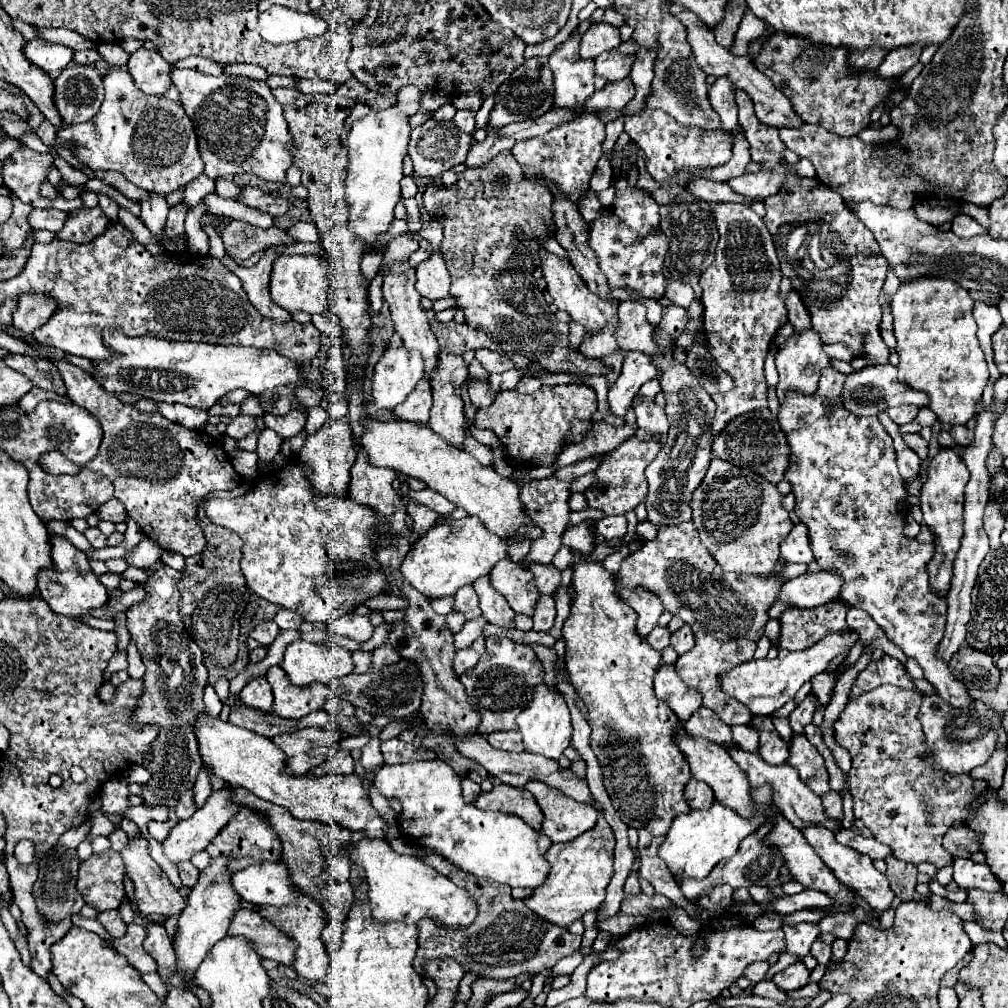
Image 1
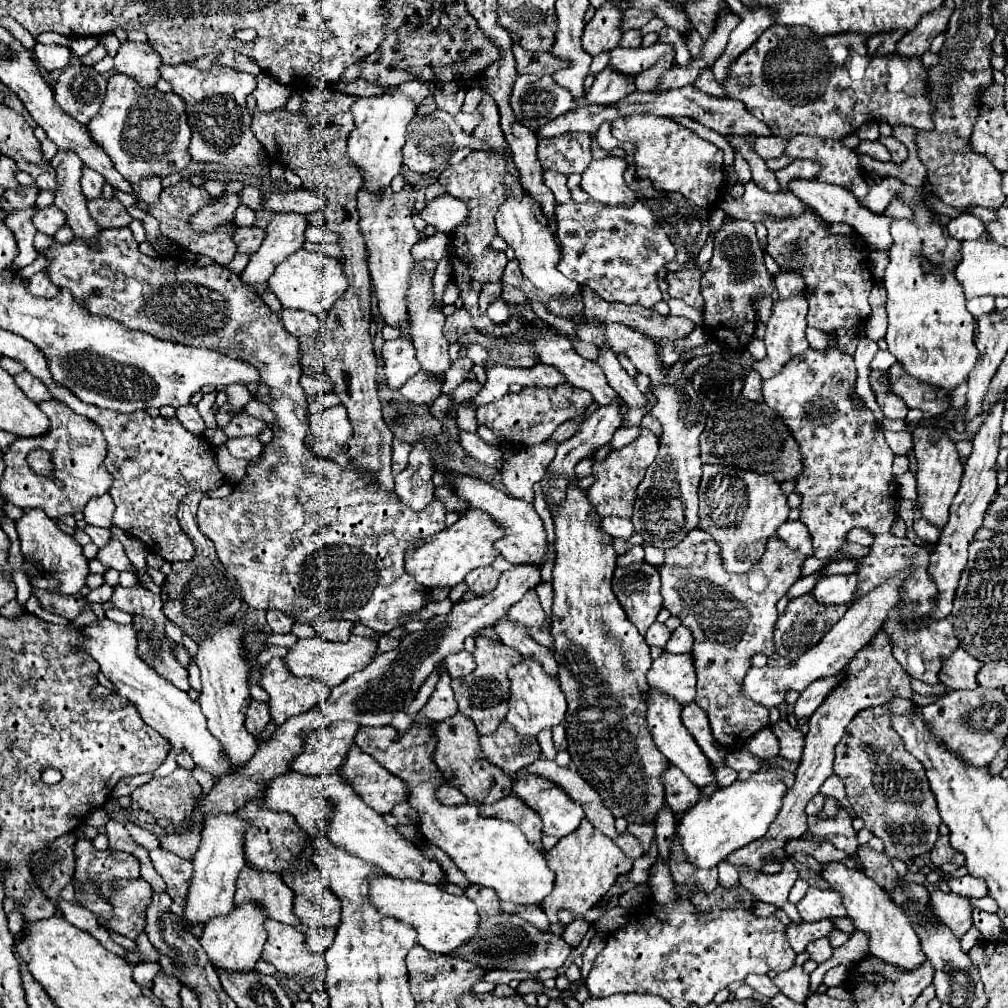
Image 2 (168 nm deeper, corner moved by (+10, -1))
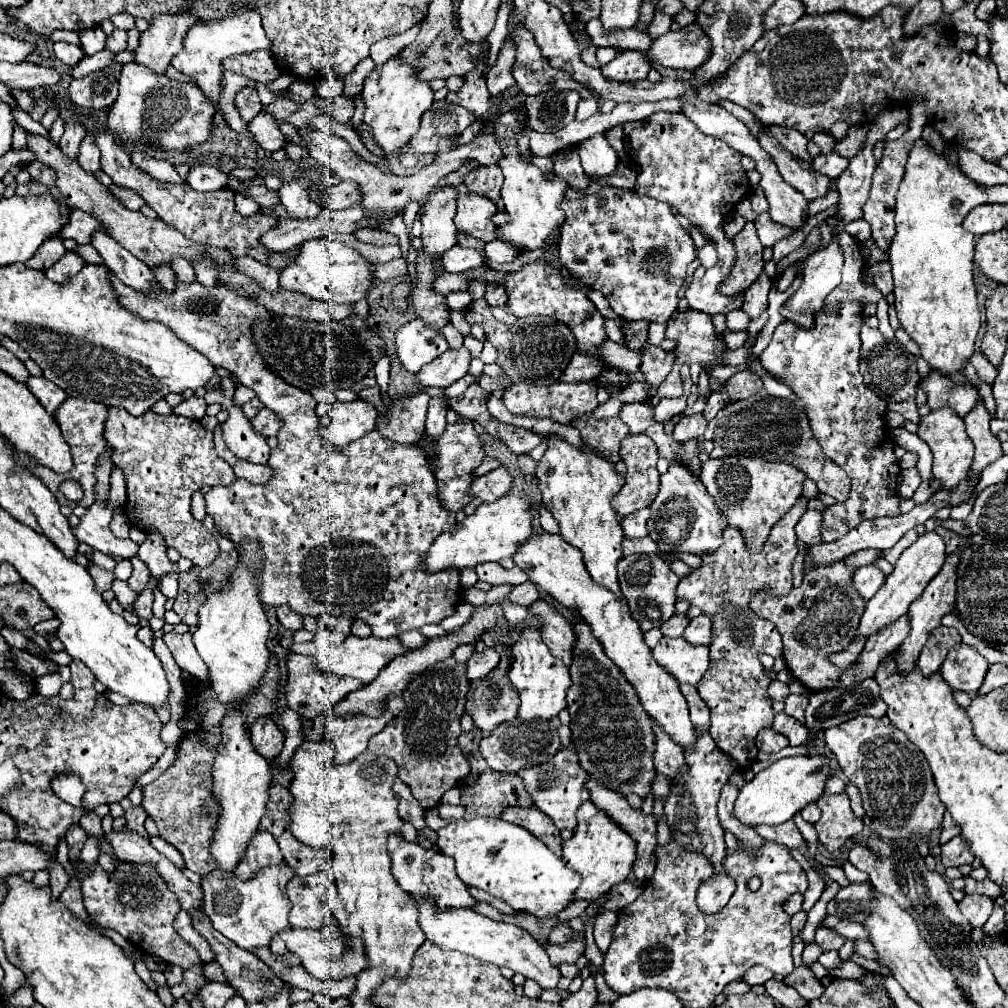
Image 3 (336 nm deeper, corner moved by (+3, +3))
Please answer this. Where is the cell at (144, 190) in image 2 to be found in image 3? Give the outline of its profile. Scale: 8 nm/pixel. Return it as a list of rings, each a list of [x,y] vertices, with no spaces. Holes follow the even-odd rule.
[[[136,151],[136,153],[132,153],[132,163],[134,163],[140,171],[148,173],[148,175],[150,175],[152,179],[156,179],[156,181],[184,181],[184,179],[176,173],[174,165],[170,165],[168,161],[160,161],[160,159],[154,159],[154,157],[150,157],[150,155],[140,155],[140,153]]]

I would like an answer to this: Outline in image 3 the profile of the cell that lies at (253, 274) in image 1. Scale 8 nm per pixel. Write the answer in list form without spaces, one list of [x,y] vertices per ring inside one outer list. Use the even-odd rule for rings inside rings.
[[[290,181],[278,189],[280,201],[290,217],[310,219],[322,211],[320,203],[316,203],[316,199],[308,193],[310,189],[312,189],[310,181]]]

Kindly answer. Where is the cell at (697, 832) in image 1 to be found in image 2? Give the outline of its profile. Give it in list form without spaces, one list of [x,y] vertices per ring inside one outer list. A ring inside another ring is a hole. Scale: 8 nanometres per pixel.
[[[757,771],[745,781],[735,781],[725,789],[717,789],[709,799],[703,797],[691,807],[677,825],[677,835],[683,841],[687,859],[699,867],[709,869],[721,863],[729,853],[761,839],[781,809],[787,785],[775,771]]]

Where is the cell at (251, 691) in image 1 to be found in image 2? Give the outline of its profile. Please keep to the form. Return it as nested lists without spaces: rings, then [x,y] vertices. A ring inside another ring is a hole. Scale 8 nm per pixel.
[[[251,701],[249,705],[249,711],[247,711],[247,719],[245,719],[245,727],[247,731],[257,737],[265,731],[267,723],[269,723],[269,707],[265,703],[257,703],[257,701]]]

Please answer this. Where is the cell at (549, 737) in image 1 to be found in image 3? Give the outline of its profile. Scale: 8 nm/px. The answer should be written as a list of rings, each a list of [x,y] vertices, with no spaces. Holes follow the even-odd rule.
[[[534,627],[524,629],[520,639],[512,645],[512,655],[514,655],[514,663],[510,667],[508,677],[510,677],[510,681],[516,687],[518,697],[520,697],[518,719],[550,721],[562,709],[566,709],[566,693],[572,685],[572,679],[568,675],[568,667],[564,663],[560,663],[560,659],[550,655],[548,647],[540,639],[540,631]]]

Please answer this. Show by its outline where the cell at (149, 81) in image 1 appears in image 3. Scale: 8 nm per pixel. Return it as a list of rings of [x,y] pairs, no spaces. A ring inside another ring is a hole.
[[[156,15],[148,31],[140,35],[134,61],[154,73],[164,73],[170,59],[182,49],[182,41],[196,21],[194,15]]]

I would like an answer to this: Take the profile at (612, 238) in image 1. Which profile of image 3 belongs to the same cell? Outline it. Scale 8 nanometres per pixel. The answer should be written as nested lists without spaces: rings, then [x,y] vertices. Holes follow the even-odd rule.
[[[604,187],[594,195],[562,201],[566,221],[560,227],[560,263],[570,275],[600,291],[624,319],[666,323],[678,307],[678,289],[696,247],[680,227],[668,203],[632,189]]]

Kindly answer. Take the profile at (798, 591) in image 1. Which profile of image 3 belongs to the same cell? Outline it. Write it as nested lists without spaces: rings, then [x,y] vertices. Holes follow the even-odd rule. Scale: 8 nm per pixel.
[[[866,565],[866,567],[856,569],[856,573],[852,577],[852,585],[858,591],[858,595],[864,601],[868,601],[872,595],[876,595],[876,591],[880,589],[880,583],[884,583],[884,579],[886,579],[886,575],[878,567]]]

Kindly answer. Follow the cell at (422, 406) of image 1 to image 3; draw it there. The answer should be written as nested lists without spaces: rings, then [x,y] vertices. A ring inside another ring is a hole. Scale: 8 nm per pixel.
[[[464,347],[448,349],[438,359],[428,363],[428,367],[422,367],[420,373],[416,375],[416,379],[420,381],[422,387],[444,389],[466,375],[470,359],[472,357]]]

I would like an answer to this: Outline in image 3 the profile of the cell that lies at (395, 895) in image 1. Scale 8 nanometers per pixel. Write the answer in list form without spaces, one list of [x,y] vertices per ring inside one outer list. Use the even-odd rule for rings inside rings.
[[[424,897],[418,901],[418,911],[420,911],[420,927],[426,935],[428,941],[436,943],[440,949],[450,949],[450,951],[460,951],[464,955],[472,955],[480,961],[494,963],[498,967],[508,967],[516,973],[522,973],[528,979],[534,979],[540,983],[542,989],[556,989],[556,983],[560,979],[560,969],[548,961],[548,955],[544,947],[534,941],[528,931],[508,925],[504,921],[494,921],[474,909],[454,909],[448,907],[440,911],[436,907],[438,903],[430,897]]]

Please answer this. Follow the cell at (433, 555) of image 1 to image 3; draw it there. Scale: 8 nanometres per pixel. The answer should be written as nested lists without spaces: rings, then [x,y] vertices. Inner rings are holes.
[[[506,495],[494,503],[482,503],[472,515],[464,521],[456,523],[452,531],[442,533],[436,537],[436,543],[428,549],[422,561],[424,573],[440,573],[446,569],[466,569],[476,567],[484,561],[500,561],[504,557],[512,557],[516,547],[524,543],[532,535],[532,515],[530,515],[530,501],[526,497]]]

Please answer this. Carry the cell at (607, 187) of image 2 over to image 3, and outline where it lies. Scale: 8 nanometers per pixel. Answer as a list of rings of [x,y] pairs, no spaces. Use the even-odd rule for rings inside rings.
[[[598,133],[586,141],[582,141],[578,155],[582,159],[582,167],[588,177],[604,179],[612,175],[618,167],[618,155],[612,145],[604,139],[604,133]]]

